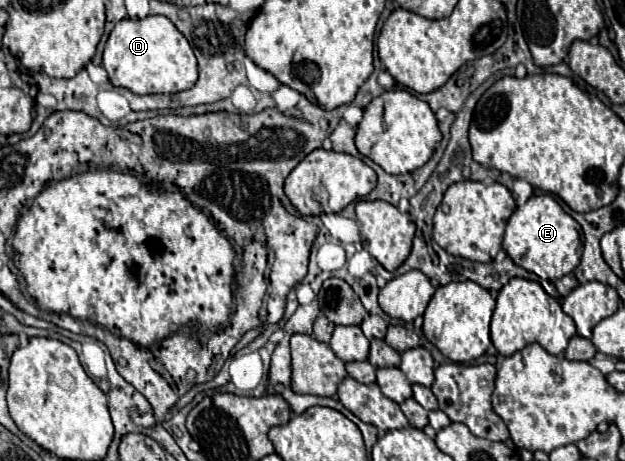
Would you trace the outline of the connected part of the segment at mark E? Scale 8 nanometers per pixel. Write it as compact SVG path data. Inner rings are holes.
M533 195L525 205L517 207L507 221L503 235L505 253L523 269L535 273L543 281L557 281L571 273L581 261L581 233L577 221L567 215L551 195Z

